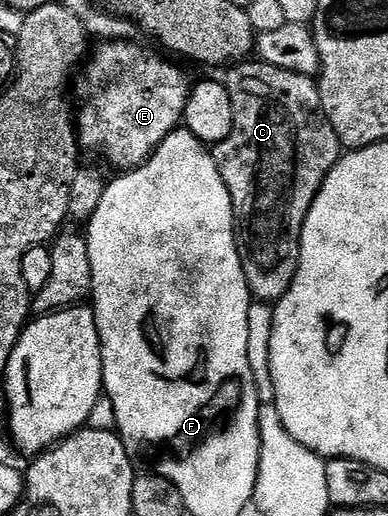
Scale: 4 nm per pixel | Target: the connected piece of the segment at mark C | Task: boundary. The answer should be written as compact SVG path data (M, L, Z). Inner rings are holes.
M258 59L236 64L226 73L229 99L233 99L233 131L229 139L214 145L213 156L233 203L235 240L239 243L239 258L251 296L255 301L274 303L289 291L297 275L305 219L329 171L339 161L341 146L337 131L333 131L321 107L318 84L312 78L281 71L281 67L265 65Z

